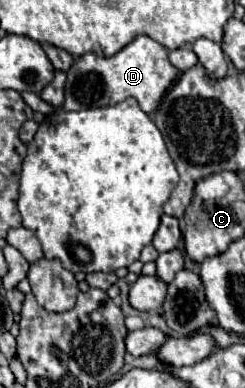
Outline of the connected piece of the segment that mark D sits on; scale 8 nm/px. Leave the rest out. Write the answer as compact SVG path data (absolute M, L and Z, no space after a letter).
M141 35L113 57L97 57L95 53L79 57L67 71L63 109L79 111L91 107L105 107L105 105L117 105L127 97L135 97L139 101L139 107L145 113L151 113L157 109L163 93L169 89L169 85L175 81L177 75L179 71L169 63L167 49L157 41L153 41L151 37Z

